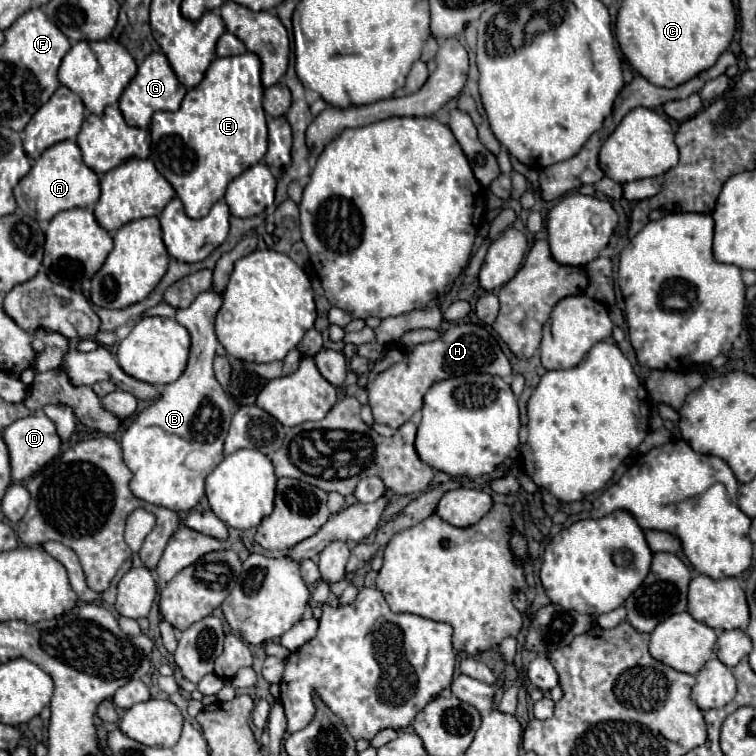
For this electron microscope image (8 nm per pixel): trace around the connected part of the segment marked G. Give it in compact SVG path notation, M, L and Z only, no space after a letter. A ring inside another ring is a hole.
M151 53L139 65L137 75L131 79L131 83L125 87L125 91L119 99L119 109L121 109L121 113L129 125L147 129L155 111L177 111L185 93L187 93L187 89L179 83L167 57L163 53Z

